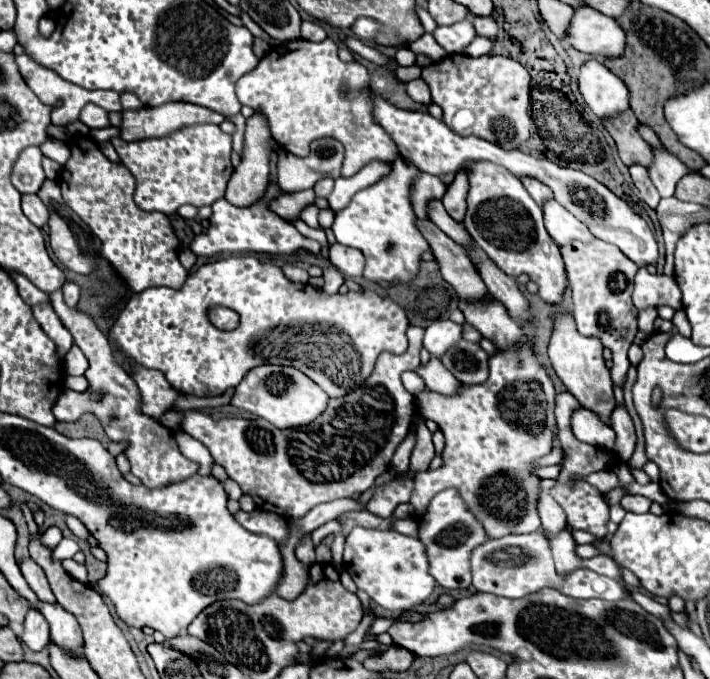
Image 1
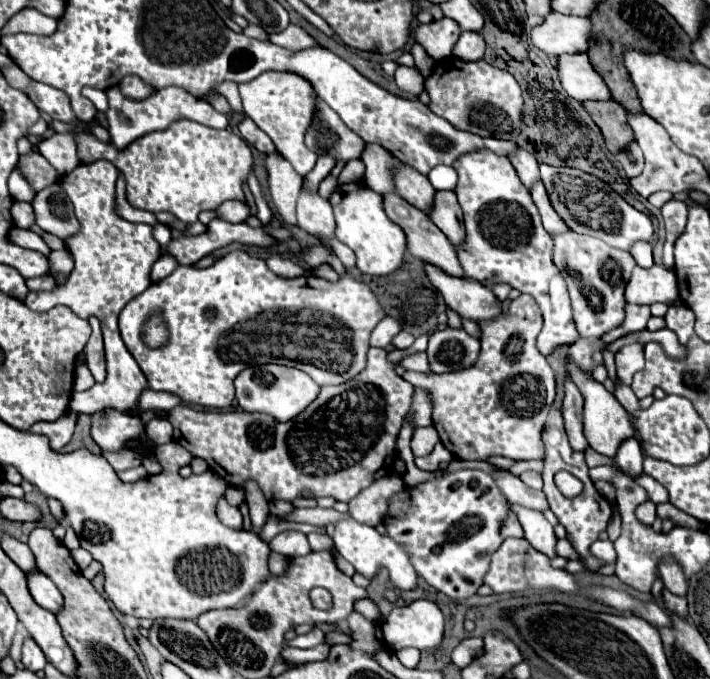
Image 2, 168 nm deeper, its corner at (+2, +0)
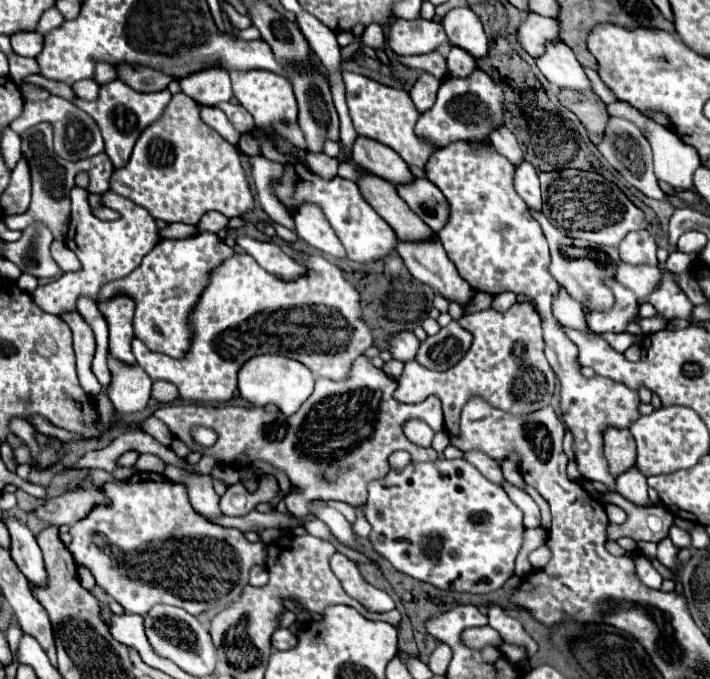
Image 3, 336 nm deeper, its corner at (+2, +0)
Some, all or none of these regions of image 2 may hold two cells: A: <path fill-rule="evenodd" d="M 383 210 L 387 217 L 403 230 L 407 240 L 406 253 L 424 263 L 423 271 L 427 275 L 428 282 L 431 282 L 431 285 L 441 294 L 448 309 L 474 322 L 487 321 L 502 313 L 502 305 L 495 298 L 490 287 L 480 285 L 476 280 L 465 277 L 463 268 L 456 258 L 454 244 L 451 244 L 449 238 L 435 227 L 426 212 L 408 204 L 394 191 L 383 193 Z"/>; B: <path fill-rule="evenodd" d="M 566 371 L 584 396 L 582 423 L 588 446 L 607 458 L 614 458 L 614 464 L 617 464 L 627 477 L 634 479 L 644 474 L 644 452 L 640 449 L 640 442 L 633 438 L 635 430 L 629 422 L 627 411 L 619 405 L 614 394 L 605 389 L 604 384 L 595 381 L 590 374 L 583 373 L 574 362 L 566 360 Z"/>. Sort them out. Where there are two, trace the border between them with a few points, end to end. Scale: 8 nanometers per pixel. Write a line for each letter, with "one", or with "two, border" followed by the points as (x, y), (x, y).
A: two, border (424, 263), (433, 263), (450, 275), (464, 277)
B: two, border (632, 438), (627, 438), (618, 447), (615, 458)

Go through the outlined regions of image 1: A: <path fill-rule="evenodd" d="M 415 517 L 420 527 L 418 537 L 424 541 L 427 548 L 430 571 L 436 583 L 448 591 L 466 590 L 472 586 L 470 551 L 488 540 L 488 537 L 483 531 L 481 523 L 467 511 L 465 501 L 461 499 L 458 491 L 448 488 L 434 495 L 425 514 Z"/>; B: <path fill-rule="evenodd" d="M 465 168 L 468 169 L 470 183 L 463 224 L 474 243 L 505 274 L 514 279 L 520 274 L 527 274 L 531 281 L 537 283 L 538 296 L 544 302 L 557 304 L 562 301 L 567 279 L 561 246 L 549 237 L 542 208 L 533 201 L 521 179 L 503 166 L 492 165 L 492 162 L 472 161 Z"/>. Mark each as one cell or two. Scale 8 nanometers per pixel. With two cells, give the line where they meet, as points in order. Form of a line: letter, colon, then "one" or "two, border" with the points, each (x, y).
A: one
B: one

